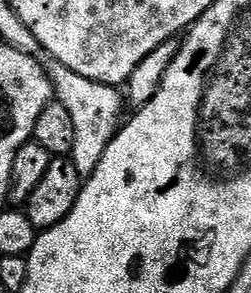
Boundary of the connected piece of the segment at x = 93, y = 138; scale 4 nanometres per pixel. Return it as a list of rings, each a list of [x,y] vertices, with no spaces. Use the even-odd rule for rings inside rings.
[[[49,58],[46,70],[52,77],[55,102],[66,105],[71,119],[74,120],[74,149],[70,158],[80,175],[90,176],[94,173],[94,169],[98,169],[102,153],[106,153],[110,141],[122,126],[122,120],[125,118],[125,96],[115,87],[90,81],[86,77],[78,77],[78,73],[66,69],[66,65],[62,65],[57,59]]]

